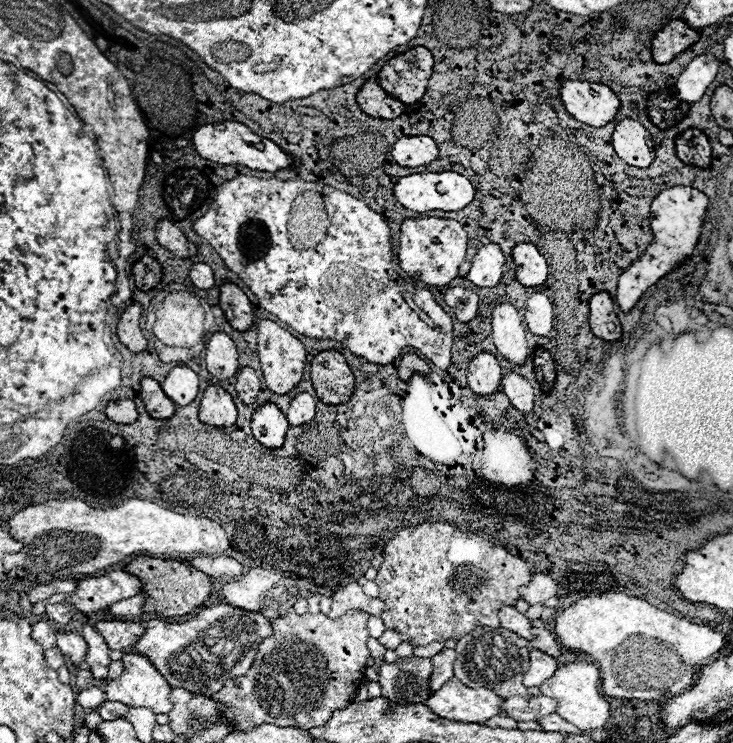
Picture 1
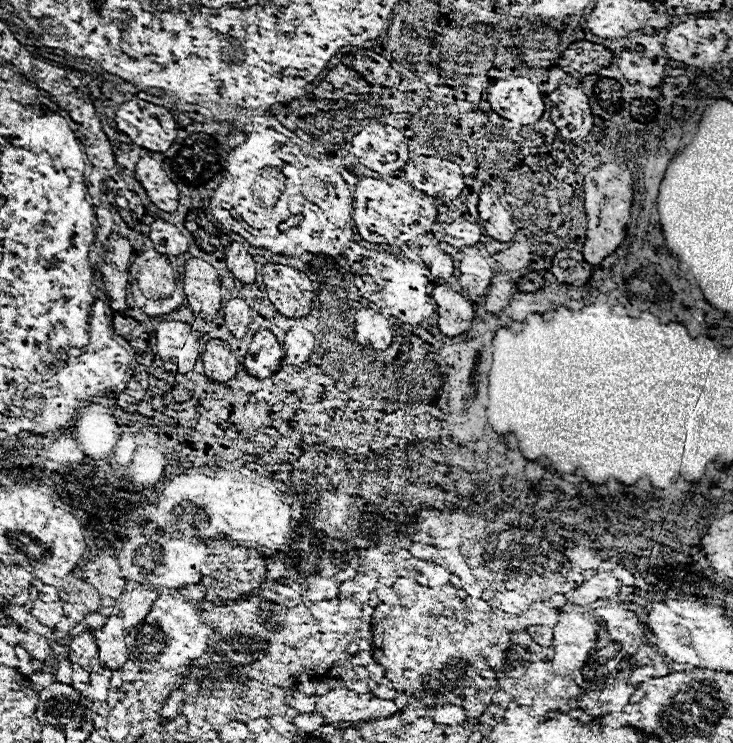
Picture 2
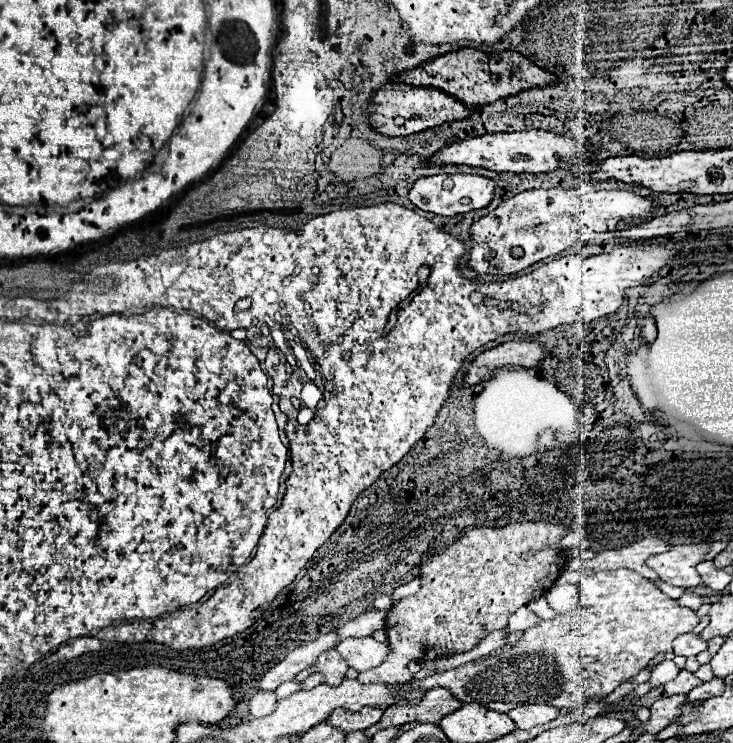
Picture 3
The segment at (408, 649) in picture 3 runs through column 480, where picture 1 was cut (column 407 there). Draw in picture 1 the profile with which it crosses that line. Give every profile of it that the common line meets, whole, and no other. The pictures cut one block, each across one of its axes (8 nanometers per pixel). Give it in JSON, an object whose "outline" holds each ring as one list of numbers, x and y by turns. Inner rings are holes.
{"outline":[[414,522,412,526,404,526,400,528,390,540,388,546,384,546,384,564,378,570,378,588,380,594,378,598,386,602,386,610,382,612,382,620,388,628,394,628,402,634,402,640,410,640,410,644,414,646,426,646,430,642,444,642,448,638,462,638,464,634,470,634,476,626,498,626,498,610,502,604,516,604,520,600,520,592,518,588,528,584,532,578,532,568,526,560,512,556,506,548,496,546,496,542,492,542,490,538,484,538,482,534,472,534,472,530,460,530,460,526,452,526,452,522]]}

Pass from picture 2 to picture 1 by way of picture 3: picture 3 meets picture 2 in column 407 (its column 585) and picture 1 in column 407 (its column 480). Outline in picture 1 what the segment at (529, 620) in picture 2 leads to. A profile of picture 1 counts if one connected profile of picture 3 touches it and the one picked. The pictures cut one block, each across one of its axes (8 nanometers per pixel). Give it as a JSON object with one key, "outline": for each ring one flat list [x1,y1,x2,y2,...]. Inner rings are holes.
{"outline":[[398,658,396,662,388,664,382,662,378,670,378,684,382,688,382,696,408,706,426,702,430,698,430,676,432,676,432,662,430,658]]}

